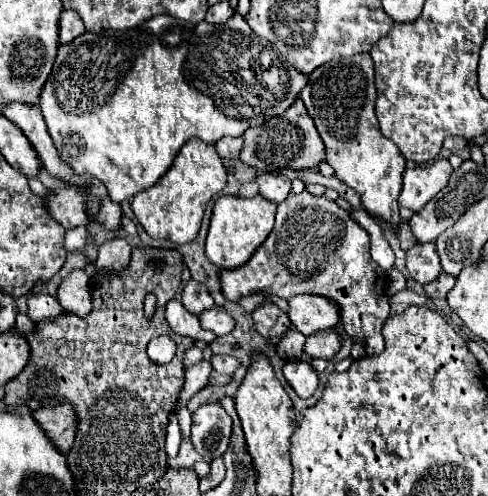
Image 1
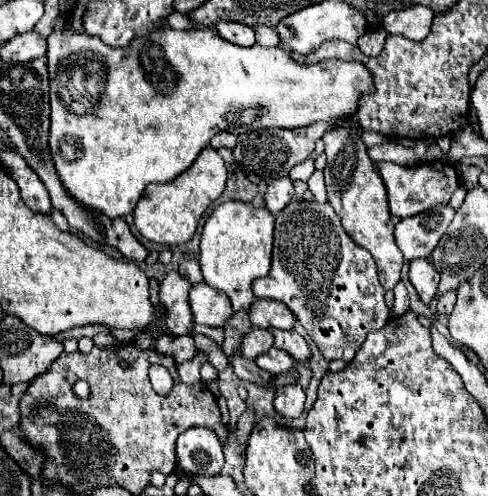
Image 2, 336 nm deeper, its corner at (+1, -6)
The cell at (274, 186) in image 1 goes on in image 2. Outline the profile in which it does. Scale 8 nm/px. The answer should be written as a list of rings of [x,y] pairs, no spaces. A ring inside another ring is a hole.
[[[279,178],[267,186],[265,192],[265,206],[271,210],[271,214],[279,214],[293,198],[293,182],[289,178]]]

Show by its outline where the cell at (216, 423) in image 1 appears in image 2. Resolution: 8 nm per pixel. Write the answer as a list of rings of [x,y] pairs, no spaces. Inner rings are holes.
[[[195,426],[177,438],[177,466],[199,476],[215,476],[223,466],[223,446],[209,428]]]

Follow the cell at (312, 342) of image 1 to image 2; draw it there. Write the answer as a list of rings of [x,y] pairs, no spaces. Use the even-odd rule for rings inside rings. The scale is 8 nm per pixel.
[[[269,348],[269,352],[257,356],[255,362],[257,362],[259,368],[263,368],[263,370],[275,374],[275,376],[293,370],[295,364],[297,364],[297,362],[293,360],[293,356],[289,356],[287,352],[281,352],[281,350],[277,350],[277,348]]]

